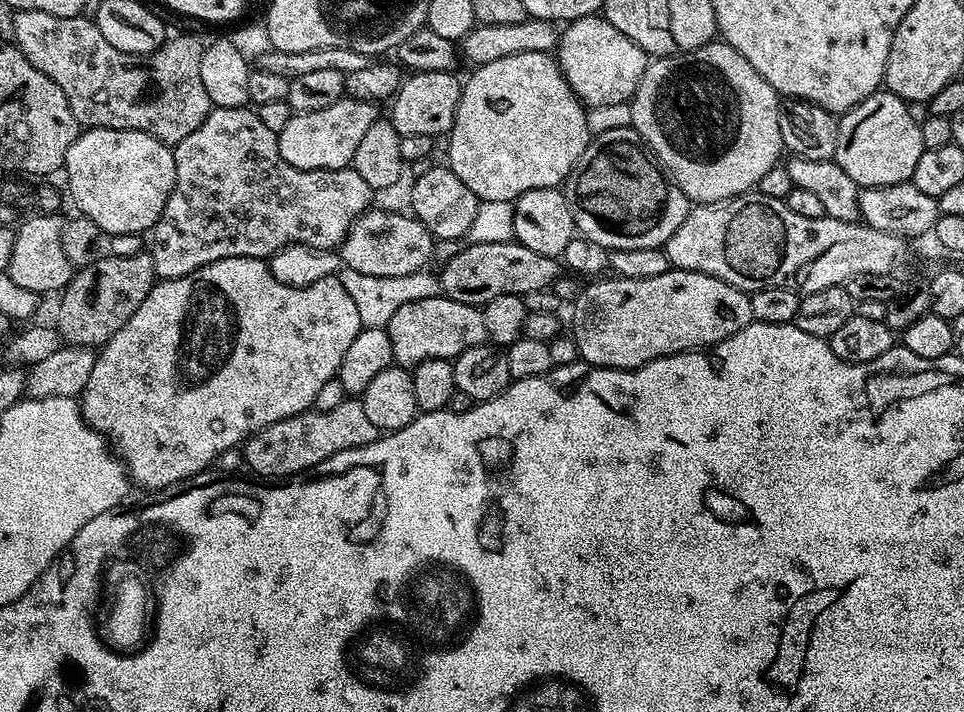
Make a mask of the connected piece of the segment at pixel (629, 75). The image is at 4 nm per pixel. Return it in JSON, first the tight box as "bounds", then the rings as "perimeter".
{"bounds":[554,14,650,109],"perimeter":[[[600,14],[565,23],[556,41],[554,59],[577,100],[589,109],[631,101],[650,63],[648,53]]]}

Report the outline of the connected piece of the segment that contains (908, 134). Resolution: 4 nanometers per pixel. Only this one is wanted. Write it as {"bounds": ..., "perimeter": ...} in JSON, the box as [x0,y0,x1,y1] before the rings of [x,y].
{"bounds":[836,90,925,188],"perimeter":[[[881,90],[843,113],[839,117],[836,164],[842,166],[842,170],[846,170],[861,188],[894,186],[911,181],[914,166],[925,150],[920,120],[912,117],[911,111],[913,109],[902,98]]]}

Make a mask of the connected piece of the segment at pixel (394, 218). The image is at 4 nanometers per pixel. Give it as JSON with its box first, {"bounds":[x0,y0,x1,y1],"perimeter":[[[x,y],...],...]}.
{"bounds":[338,206,434,278],"perimeter":[[[373,206],[352,223],[343,244],[338,249],[338,255],[344,259],[343,267],[358,270],[358,274],[378,274],[378,278],[394,278],[398,274],[414,274],[429,267],[428,259],[433,259],[434,256],[434,237],[415,216],[403,216],[400,212],[387,212],[384,208]]]}

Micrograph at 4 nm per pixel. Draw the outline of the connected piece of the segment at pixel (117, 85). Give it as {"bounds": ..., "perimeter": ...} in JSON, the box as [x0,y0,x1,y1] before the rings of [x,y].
{"bounds":[11,10,212,146],"perimeter":[[[16,10],[11,15],[11,39],[15,47],[28,59],[30,66],[38,66],[38,70],[42,70],[42,74],[46,74],[46,78],[54,81],[62,94],[66,94],[66,102],[70,102],[74,118],[85,129],[117,128],[145,132],[163,144],[175,146],[186,138],[186,134],[194,134],[194,130],[198,130],[198,126],[202,126],[202,122],[206,122],[212,113],[210,94],[206,94],[206,86],[202,86],[205,45],[199,44],[192,36],[165,39],[164,45],[149,56],[135,56],[114,50],[114,46],[102,38],[102,30],[98,30],[95,19],[88,17],[87,20],[84,14],[55,16],[42,10]]]}

